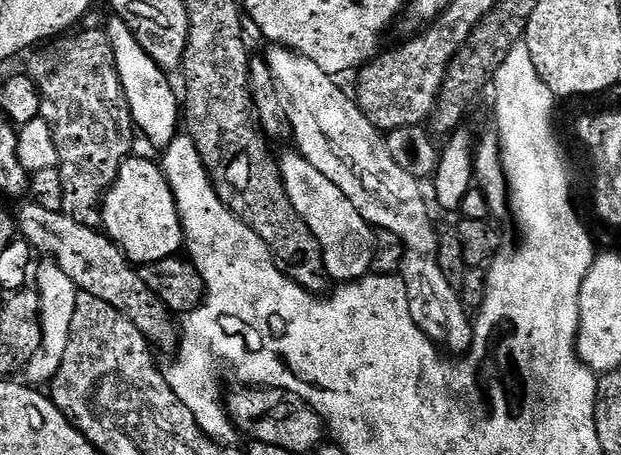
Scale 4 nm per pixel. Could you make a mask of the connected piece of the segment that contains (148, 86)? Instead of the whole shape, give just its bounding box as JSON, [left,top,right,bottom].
[105,17,182,150]

